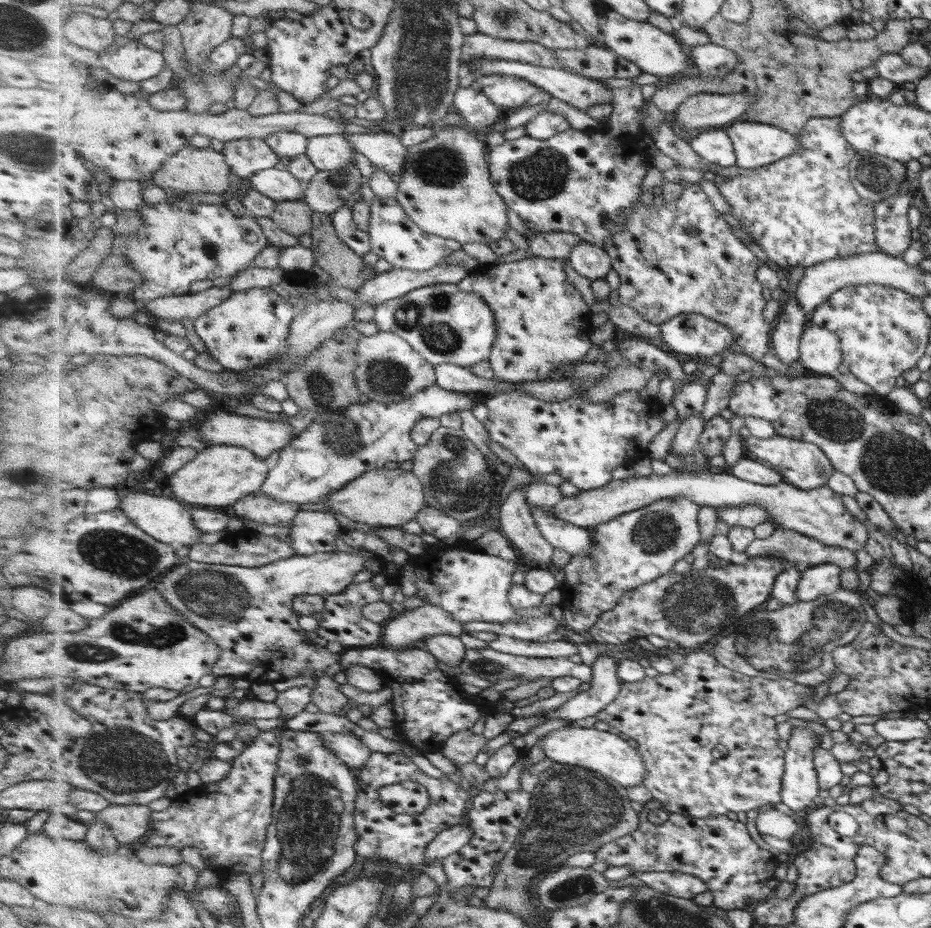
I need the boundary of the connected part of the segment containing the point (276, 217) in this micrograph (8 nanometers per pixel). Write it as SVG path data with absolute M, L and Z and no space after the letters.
M276 201L275 212L270 216L279 228L299 236L313 228L314 211L304 201Z

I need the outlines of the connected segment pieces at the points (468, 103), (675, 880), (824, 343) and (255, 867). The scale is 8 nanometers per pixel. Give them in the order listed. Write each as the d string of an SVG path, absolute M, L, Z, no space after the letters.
M472 86L459 87L454 102L456 111L477 133L487 131L487 128L503 119L504 109L499 108L488 96L477 92Z
M681 871L673 872L637 872L633 875L645 884L645 886L654 889L655 891L684 897L688 900L693 900L698 895L709 891L709 886L705 884L698 876L693 874L685 874Z
M809 322L800 342L799 361L803 368L815 375L839 376L839 366L844 362L840 336L828 328Z
M303 686L289 688L278 694L276 704L282 710L283 724L272 731L263 731L244 751L233 761L228 778L221 782L191 787L170 801L169 806L162 811L153 811L150 824L155 830L145 846L171 846L178 850L194 846L203 859L211 860L213 872L221 883L231 874L247 874L253 876L262 869L264 848L268 835L268 826L273 822L274 800L276 799L276 774L278 760L282 751L280 736L288 730L288 720L301 714L312 702L313 687Z

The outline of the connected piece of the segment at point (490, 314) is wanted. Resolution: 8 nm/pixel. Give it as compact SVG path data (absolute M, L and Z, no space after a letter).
M439 283L405 293L401 298L385 301L376 308L374 322L379 331L392 332L404 338L432 365L455 364L469 369L474 364L489 361L497 338L497 321L493 309L474 292L465 292L460 285Z

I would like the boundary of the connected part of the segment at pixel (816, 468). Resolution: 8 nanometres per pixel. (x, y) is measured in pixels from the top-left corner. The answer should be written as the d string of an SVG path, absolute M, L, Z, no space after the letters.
M776 434L771 438L755 438L755 436L750 436L746 442L745 449L747 452L751 452L755 457L769 462L767 466L771 466L771 469L775 469L778 474L784 477L785 482L794 485L799 490L809 491L824 487L827 484L827 480L836 471L831 460L825 456L823 450L817 444L789 439Z

